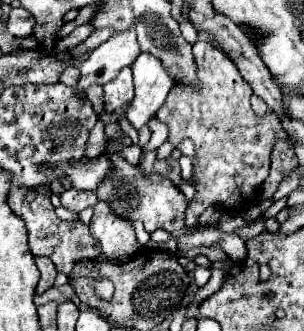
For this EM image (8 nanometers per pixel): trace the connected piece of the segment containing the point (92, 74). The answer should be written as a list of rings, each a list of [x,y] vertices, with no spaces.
[[[134,26],[126,32],[114,34],[108,42],[94,48],[88,60],[80,66],[82,78],[78,82],[78,90],[86,90],[92,84],[110,82],[124,66],[132,66],[140,52]]]

